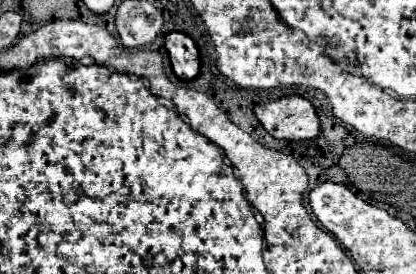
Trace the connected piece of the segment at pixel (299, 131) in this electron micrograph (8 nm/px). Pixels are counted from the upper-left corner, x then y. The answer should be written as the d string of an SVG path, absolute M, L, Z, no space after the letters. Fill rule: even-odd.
M299 95L257 103L253 113L275 139L301 141L315 139L321 133L317 111Z

